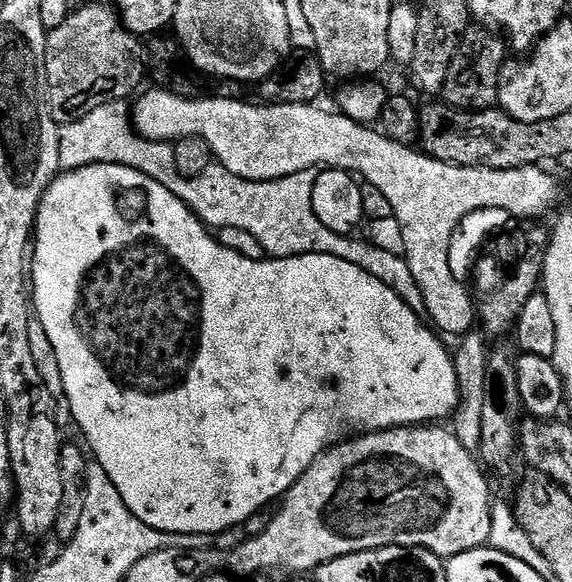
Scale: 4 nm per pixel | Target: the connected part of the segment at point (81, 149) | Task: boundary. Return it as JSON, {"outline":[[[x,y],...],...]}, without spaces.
{"outline":[[[125,100],[103,104],[103,108],[95,108],[95,112],[87,112],[87,116],[83,116],[79,121],[61,126],[59,133],[61,136],[59,160],[62,171],[85,169],[88,166],[101,164],[119,164],[127,168],[135,168],[139,172],[151,176],[151,180],[155,180],[163,188],[170,190],[179,200],[188,204],[206,226],[217,230],[243,228],[243,232],[251,232],[251,236],[255,236],[255,240],[259,240],[259,244],[263,244],[266,255],[275,258],[294,258],[304,254],[330,254],[339,260],[347,260],[351,264],[363,268],[363,272],[371,272],[371,276],[375,276],[375,280],[383,280],[383,284],[387,284],[387,288],[391,288],[391,292],[395,292],[395,296],[403,299],[422,320],[428,319],[429,313],[427,304],[423,300],[423,292],[419,288],[419,284],[415,284],[415,276],[411,276],[411,268],[404,256],[383,252],[383,248],[375,248],[368,240],[361,241],[362,243],[353,242],[357,240],[323,228],[319,216],[315,216],[313,207],[317,170],[304,170],[290,178],[280,178],[278,182],[252,182],[227,172],[227,168],[213,164],[202,177],[184,178],[175,164],[175,152],[170,143],[148,142],[133,129],[131,106]]]}

